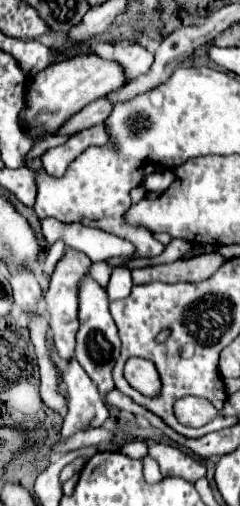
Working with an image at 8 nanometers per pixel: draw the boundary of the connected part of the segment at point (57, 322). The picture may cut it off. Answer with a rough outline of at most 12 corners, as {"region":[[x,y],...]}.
{"region":[[68,248],[46,290],[46,310],[62,362],[74,356],[78,284],[88,256]]}

